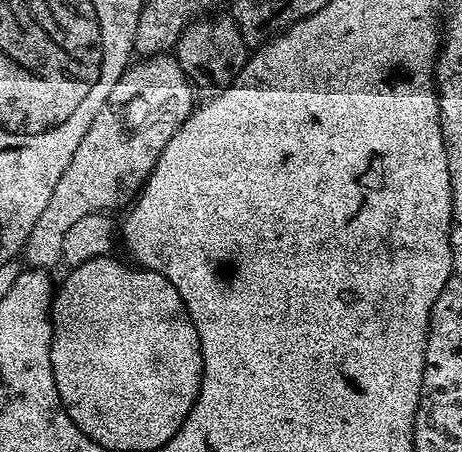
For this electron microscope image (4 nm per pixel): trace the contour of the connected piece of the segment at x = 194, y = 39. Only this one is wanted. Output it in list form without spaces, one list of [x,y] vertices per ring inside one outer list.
[[[218,17],[212,18],[211,21],[202,20],[206,19],[195,20],[186,26],[181,39],[178,40],[176,56],[180,67],[184,71],[184,75],[189,79],[195,90],[202,91],[202,89],[210,89],[209,91],[221,91],[233,83],[236,75],[240,75],[240,71],[244,67],[248,56],[248,47],[243,43],[240,31],[233,20],[226,19],[226,21],[221,21]]]

